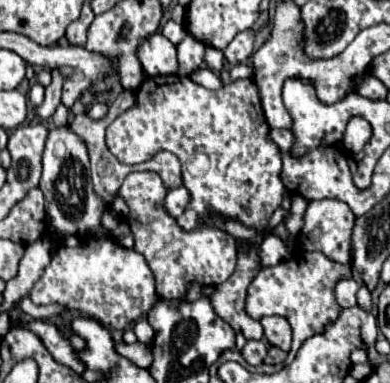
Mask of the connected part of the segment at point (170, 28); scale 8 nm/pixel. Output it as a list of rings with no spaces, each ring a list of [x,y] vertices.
[[[172,19],[164,25],[164,29],[162,29],[162,33],[174,43],[174,45],[178,45],[184,37],[186,37],[186,29],[182,27],[182,25],[178,25],[178,23],[174,23]]]

